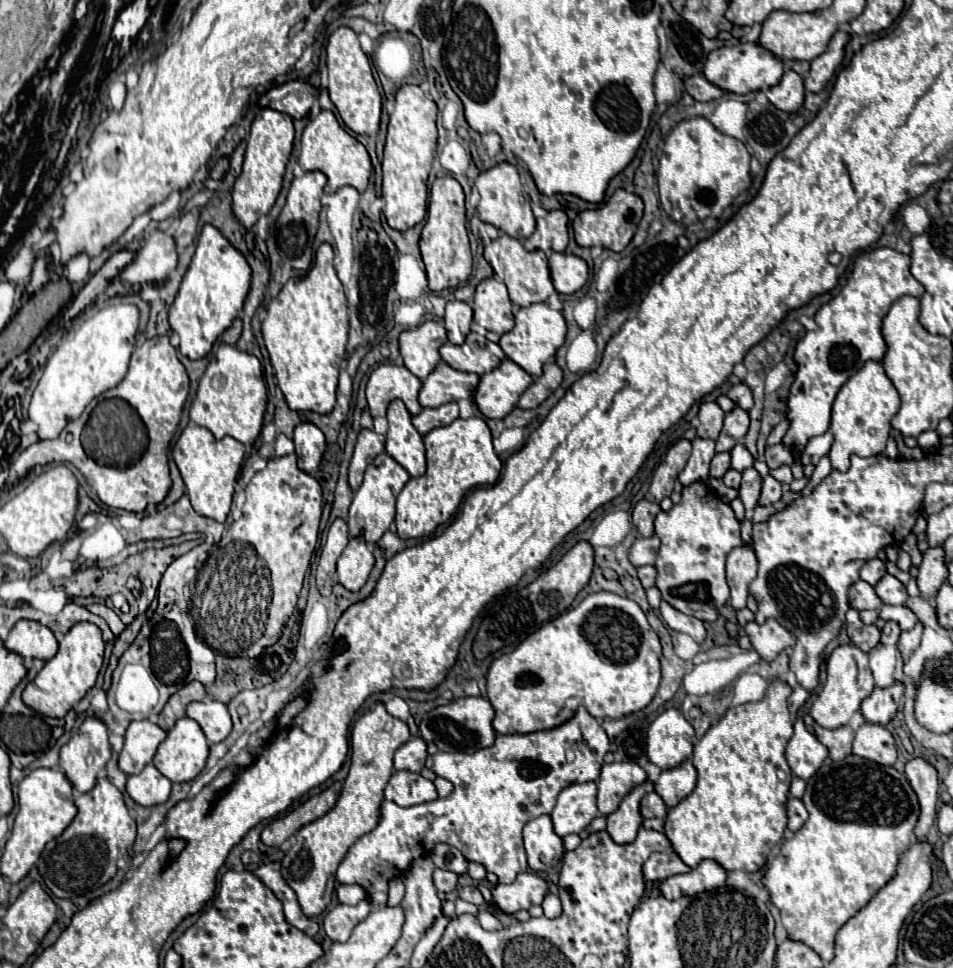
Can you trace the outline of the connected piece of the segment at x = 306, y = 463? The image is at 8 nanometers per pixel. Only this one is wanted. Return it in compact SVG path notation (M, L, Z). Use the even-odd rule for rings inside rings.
M301 423L295 427L293 443L299 469L309 475L315 473L325 451L325 435L321 433L321 429L315 427L313 423Z

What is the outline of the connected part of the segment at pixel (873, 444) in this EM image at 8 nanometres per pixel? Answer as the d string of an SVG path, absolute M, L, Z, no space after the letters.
M867 361L849 381L839 389L833 411L831 411L831 433L835 437L829 459L833 469L847 471L849 469L849 457L871 457L885 451L885 443L889 439L891 431L891 417L899 411L899 393L889 381L889 377L883 373L881 363Z

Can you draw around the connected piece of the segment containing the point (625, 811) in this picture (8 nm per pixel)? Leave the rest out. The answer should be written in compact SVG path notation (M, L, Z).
M647 781L639 787L635 787L619 805L619 809L611 815L607 815L607 833L617 845L625 845L635 841L635 835L641 827L641 813L639 813L639 801L641 797L653 789L653 783Z

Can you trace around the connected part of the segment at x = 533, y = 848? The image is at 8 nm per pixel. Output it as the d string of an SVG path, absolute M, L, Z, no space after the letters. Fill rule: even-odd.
M539 815L529 819L523 827L523 841L527 849L529 867L537 873L543 873L559 863L565 853L563 839L553 831L549 815Z

